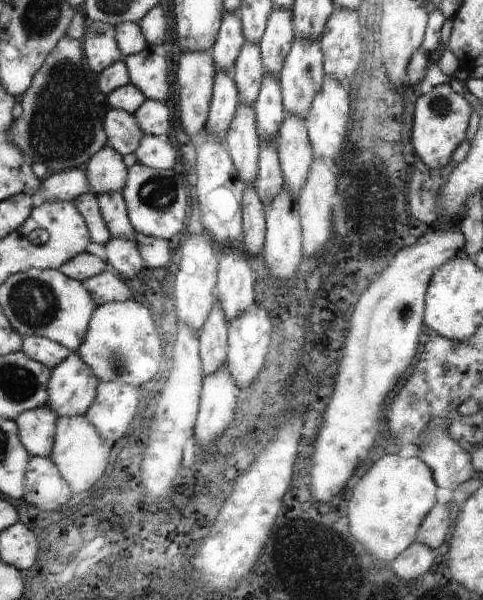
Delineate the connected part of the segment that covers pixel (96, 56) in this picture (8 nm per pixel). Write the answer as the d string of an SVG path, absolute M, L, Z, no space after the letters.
M87 21L82 39L88 65L97 76L116 61L124 59L116 43L115 26L101 21Z

